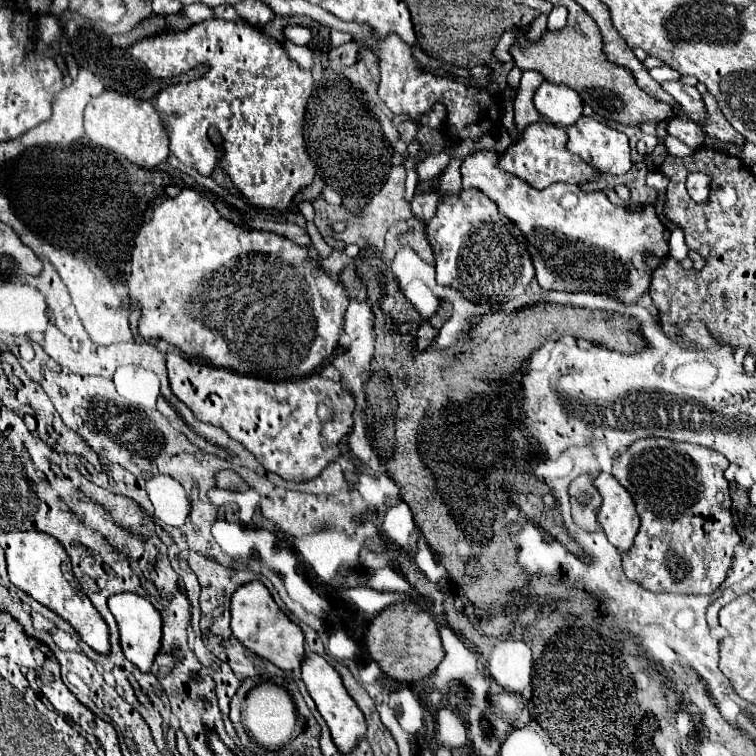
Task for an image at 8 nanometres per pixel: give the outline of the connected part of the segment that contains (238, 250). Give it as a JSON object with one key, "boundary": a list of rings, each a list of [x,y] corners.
{"boundary":[[[183,189],[175,199],[167,199],[161,205],[157,205],[151,221],[141,227],[141,231],[135,237],[135,247],[133,247],[133,255],[131,255],[131,275],[127,279],[127,287],[129,287],[131,299],[137,301],[141,307],[139,333],[143,339],[147,339],[147,337],[165,339],[165,341],[173,343],[175,347],[179,347],[183,351],[183,355],[189,359],[207,361],[207,363],[211,361],[211,365],[215,365],[215,367],[231,369],[237,373],[245,373],[245,375],[253,375],[253,377],[261,377],[261,379],[269,379],[269,381],[299,379],[299,377],[305,377],[305,375],[313,373],[315,369],[319,369],[319,365],[325,363],[327,357],[337,347],[341,325],[343,325],[343,315],[345,315],[345,309],[349,303],[347,291],[343,289],[341,281],[331,279],[307,255],[305,247],[301,247],[277,233],[271,233],[271,231],[243,231],[239,225],[223,219],[217,213],[211,199],[201,195],[195,189]]]}

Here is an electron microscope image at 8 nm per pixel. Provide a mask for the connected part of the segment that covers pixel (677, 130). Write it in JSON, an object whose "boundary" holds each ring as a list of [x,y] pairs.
{"boundary":[[[673,117],[669,121],[667,133],[673,135],[673,137],[677,137],[685,145],[689,145],[691,149],[697,149],[703,143],[703,139],[705,139],[705,135],[699,129],[699,125],[695,125],[693,121],[687,121],[687,119],[679,119],[679,117]]]}

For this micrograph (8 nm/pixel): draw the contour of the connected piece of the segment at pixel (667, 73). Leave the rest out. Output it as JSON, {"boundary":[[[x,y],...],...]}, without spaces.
{"boundary":[[[667,65],[653,67],[653,69],[649,71],[649,75],[651,75],[657,83],[663,83],[663,81],[667,81],[667,79],[679,79],[679,77],[681,77],[675,69],[671,69],[671,67],[667,67]]]}

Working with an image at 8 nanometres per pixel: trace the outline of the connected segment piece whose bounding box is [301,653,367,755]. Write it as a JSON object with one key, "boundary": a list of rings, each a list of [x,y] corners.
{"boundary":[[[307,653],[305,657],[305,663],[301,667],[301,679],[307,687],[307,693],[311,695],[311,699],[315,701],[317,705],[317,711],[321,713],[321,717],[325,719],[329,731],[331,731],[331,739],[335,743],[335,747],[347,755],[351,753],[355,747],[357,747],[357,741],[361,737],[365,737],[365,729],[367,729],[367,723],[365,723],[365,717],[363,713],[359,711],[357,703],[351,699],[351,695],[347,693],[347,689],[343,687],[343,681],[339,677],[339,673],[319,655],[315,653]]]}

